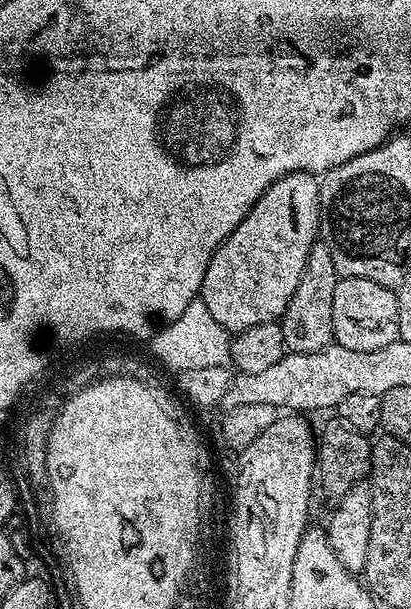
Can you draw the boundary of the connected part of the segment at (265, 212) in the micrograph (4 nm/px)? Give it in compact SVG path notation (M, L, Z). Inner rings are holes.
M297 171L277 179L259 197L256 205L252 205L244 221L240 221L240 225L236 225L236 229L222 242L222 246L214 251L204 273L200 300L224 330L237 333L252 329L252 325L276 323L281 320L288 301L292 301L292 293L296 293L296 285L300 285L308 253L320 235L318 185L319 180L308 171Z

